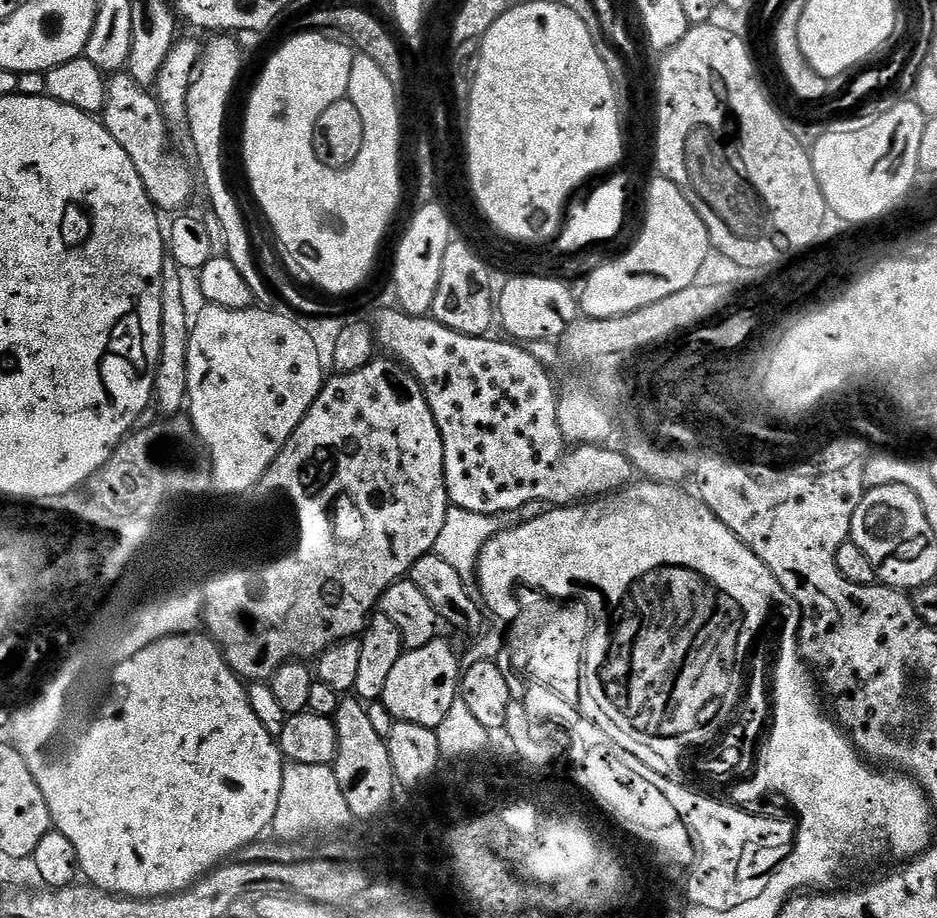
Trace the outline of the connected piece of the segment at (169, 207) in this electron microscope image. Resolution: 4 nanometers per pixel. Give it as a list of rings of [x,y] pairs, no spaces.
[[[127,71],[109,75],[107,81],[106,102],[102,113],[102,123],[106,130],[110,130],[114,142],[118,142],[118,146],[130,154],[130,162],[134,162],[134,170],[138,170],[146,186],[146,194],[157,209],[171,214],[187,209],[184,207],[191,202],[192,191],[198,188],[198,184],[192,181],[189,161],[174,151],[170,125],[155,95],[149,89],[138,86],[138,82],[134,82]]]

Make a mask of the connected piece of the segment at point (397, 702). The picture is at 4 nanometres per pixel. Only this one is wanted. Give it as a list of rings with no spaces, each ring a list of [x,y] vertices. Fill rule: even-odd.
[[[443,638],[431,640],[421,648],[410,648],[398,658],[386,682],[382,702],[390,710],[393,721],[410,722],[437,729],[454,705],[460,690],[462,660]]]

